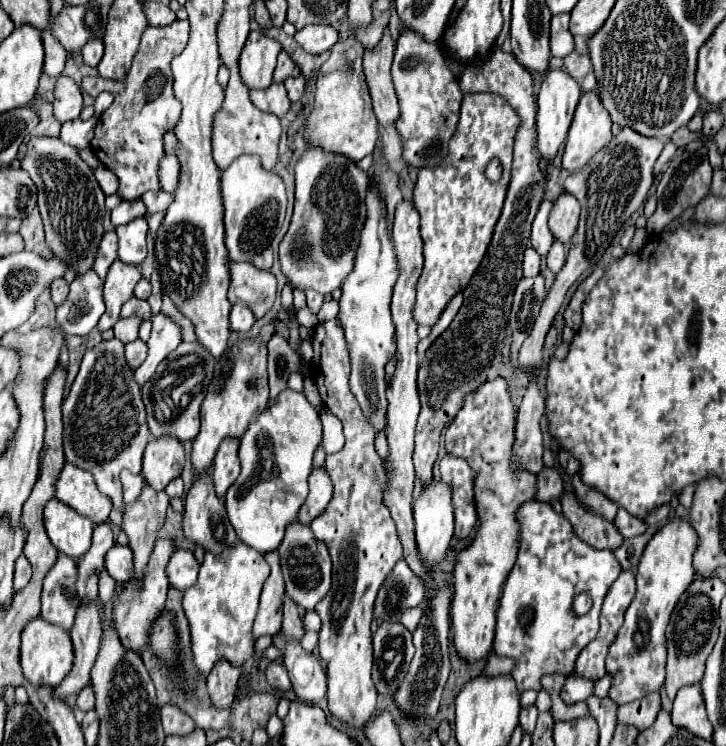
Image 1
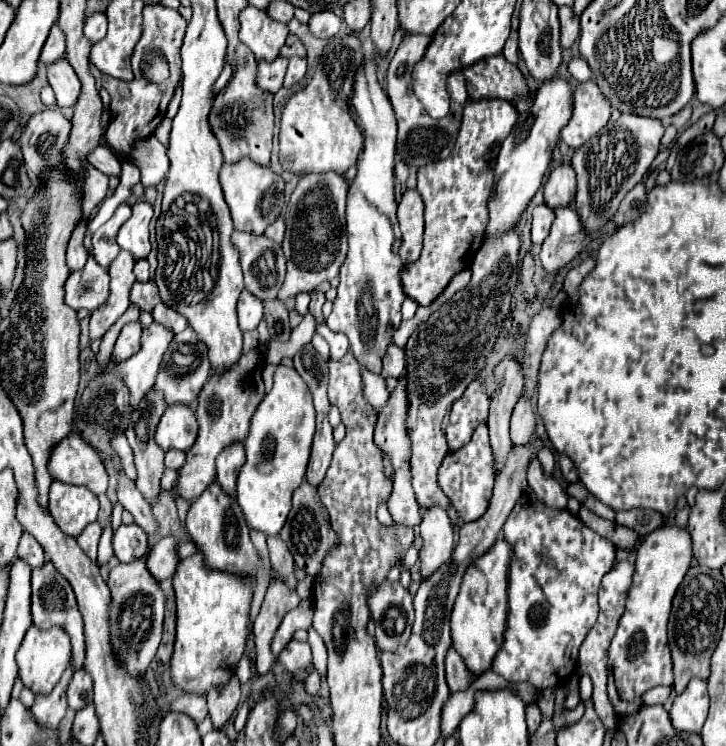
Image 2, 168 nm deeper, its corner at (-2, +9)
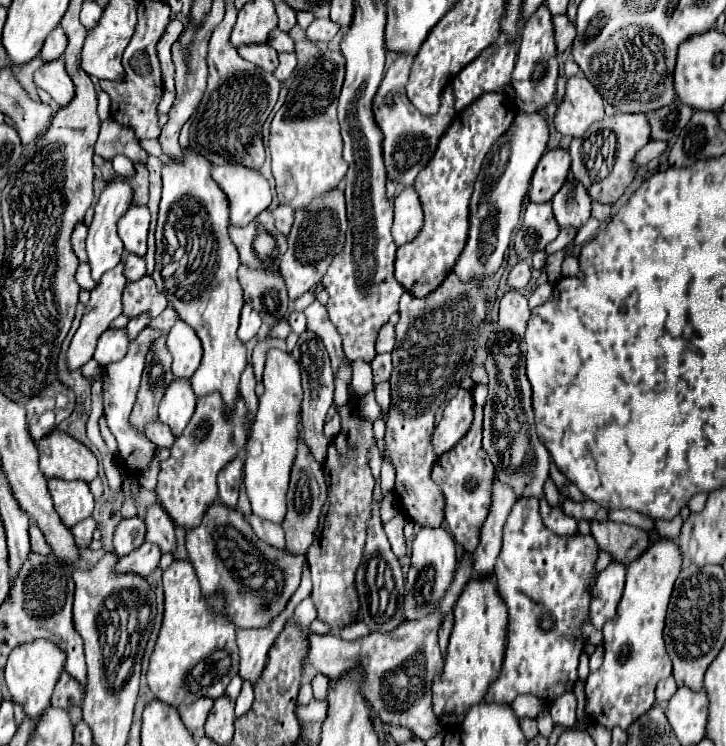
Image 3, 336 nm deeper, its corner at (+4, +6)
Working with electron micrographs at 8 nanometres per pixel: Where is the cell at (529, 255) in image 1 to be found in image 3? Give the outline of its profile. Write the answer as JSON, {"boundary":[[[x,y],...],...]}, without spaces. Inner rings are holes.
{"boundary":[[[518,262],[508,274],[508,286],[514,290],[520,290],[520,292],[526,290],[530,280],[532,280],[532,274],[530,274],[530,266],[526,262]]]}

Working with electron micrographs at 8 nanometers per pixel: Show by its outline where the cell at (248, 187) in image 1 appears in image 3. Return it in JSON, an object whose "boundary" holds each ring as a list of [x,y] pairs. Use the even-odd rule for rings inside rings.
{"boundary":[[[224,164],[212,168],[212,178],[228,198],[230,224],[234,226],[250,224],[270,206],[270,184],[258,170],[240,164]]]}

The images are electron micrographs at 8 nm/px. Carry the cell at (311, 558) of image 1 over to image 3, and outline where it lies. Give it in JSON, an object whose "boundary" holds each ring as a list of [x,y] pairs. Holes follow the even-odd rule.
{"boundary":[[[298,438],[298,450],[296,460],[292,464],[290,474],[290,490],[288,490],[288,514],[282,522],[282,528],[286,532],[286,550],[292,554],[306,554],[308,546],[316,538],[318,528],[318,516],[322,512],[322,504],[326,502],[326,480],[324,480],[324,464],[318,460],[312,460],[312,452],[308,452],[308,444],[304,444],[304,438]]]}

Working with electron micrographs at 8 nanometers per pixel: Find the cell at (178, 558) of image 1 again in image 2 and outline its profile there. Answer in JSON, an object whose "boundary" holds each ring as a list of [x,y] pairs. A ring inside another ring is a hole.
{"boundary":[[[164,537],[160,539],[148,553],[148,569],[150,573],[158,579],[172,579],[174,577],[174,569],[178,567],[178,539],[176,537]]]}

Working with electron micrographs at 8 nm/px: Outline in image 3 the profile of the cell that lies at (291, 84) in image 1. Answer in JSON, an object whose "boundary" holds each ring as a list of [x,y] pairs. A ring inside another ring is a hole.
{"boundary":[[[280,54],[280,62],[278,62],[276,70],[274,70],[274,76],[280,82],[284,82],[284,80],[290,78],[290,74],[292,74],[294,68],[296,68],[296,56],[294,54]]]}

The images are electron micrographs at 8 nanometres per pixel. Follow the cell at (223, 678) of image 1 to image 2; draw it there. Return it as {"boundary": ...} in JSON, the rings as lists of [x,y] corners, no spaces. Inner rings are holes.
{"boundary":[[[236,675],[230,677],[226,685],[220,685],[220,689],[210,689],[206,695],[208,703],[208,715],[216,729],[220,729],[236,711],[240,701],[240,681]]]}

